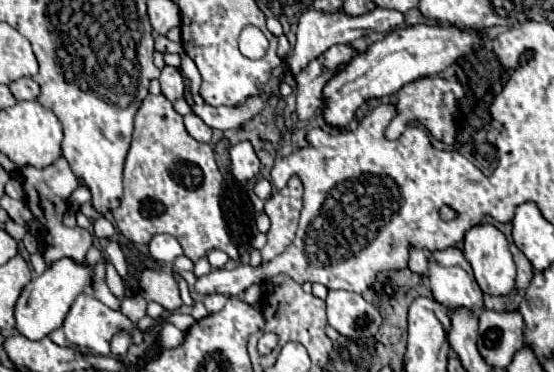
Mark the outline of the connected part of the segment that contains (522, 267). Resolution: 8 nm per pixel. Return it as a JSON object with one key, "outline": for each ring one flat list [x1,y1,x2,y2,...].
{"outline":[[510,244,510,251,513,254,515,264,517,264,517,290,523,292,533,278,533,268,529,266,529,260,521,254,521,250,515,244]]}

